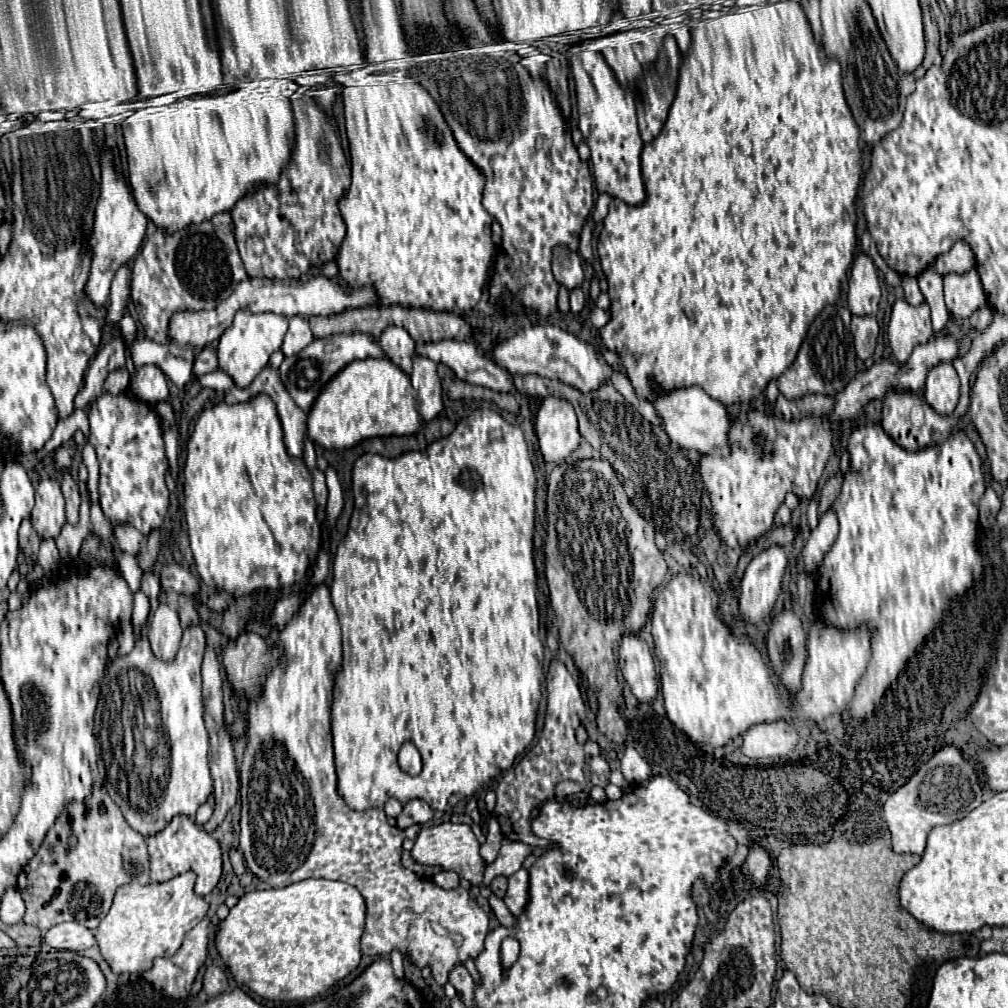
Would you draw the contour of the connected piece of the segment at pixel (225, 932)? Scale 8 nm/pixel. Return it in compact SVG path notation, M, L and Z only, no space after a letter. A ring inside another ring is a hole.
M325 878L301 880L285 888L253 890L239 898L239 902L229 910L227 918L219 922L215 946L231 976L239 984L247 984L261 998L273 1002L309 1000L359 966L359 940L363 934L363 924L365 900L355 886Z

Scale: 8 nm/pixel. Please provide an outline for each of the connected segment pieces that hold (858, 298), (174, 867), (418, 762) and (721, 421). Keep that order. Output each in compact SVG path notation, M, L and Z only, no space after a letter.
M861 252L855 256L849 278L849 310L857 316L875 316L881 300L879 276L873 260Z
M185 816L173 818L163 832L147 838L147 846L149 846L149 856L151 856L151 882L167 882L167 880L175 878L177 874L193 870L197 874L195 894L205 896L217 886L217 882L221 878L219 842L211 834L203 832L189 818L185 818Z
M405 742L401 746L398 755L398 764L400 768L410 775L418 775L422 770L422 758L413 746L413 742Z
M681 388L671 392L659 392L657 400L653 402L661 416L661 428L669 434L673 442L677 442L681 448L697 450L701 454L717 454L727 456L729 454L729 426L731 426L731 414L729 410L719 402L707 396L701 388Z

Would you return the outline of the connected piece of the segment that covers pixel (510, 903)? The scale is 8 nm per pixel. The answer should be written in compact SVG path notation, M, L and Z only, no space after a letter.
M525 868L509 876L509 888L503 902L515 916L519 916L525 910L529 902L529 872Z

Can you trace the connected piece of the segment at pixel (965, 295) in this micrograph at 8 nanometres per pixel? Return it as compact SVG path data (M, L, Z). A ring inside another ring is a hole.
M975 268L967 274L943 276L943 288L945 288L945 306L953 318L959 318L959 320L969 318L975 310L987 304L985 292Z

